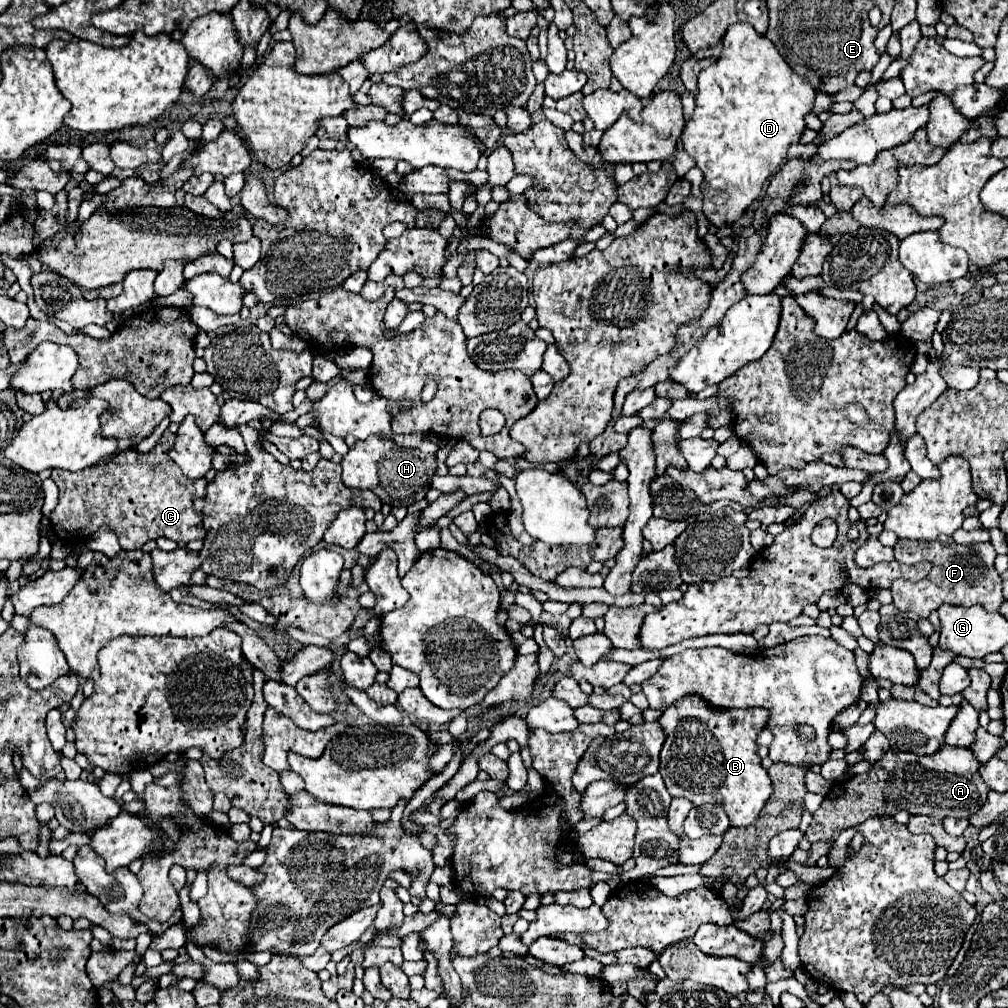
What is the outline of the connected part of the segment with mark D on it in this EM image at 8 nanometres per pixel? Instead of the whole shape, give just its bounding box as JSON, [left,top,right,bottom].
[680,23,816,227]

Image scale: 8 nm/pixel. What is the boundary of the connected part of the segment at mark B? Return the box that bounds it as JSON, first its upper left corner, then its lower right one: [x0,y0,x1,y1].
[660,697,772,827]

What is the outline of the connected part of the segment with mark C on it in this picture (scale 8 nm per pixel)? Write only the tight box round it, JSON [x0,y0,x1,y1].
[50,431,206,551]

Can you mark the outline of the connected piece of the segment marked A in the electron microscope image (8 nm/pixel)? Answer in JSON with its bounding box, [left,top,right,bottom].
[804,745,990,843]

